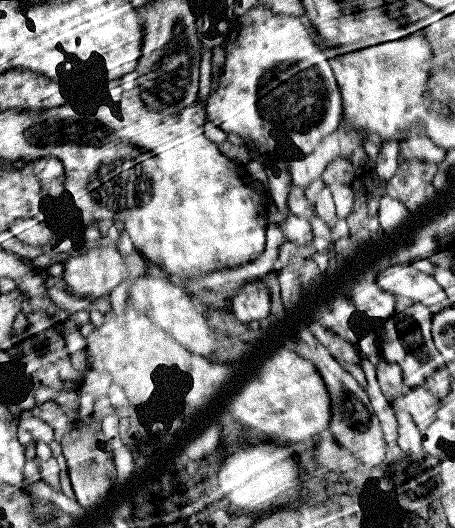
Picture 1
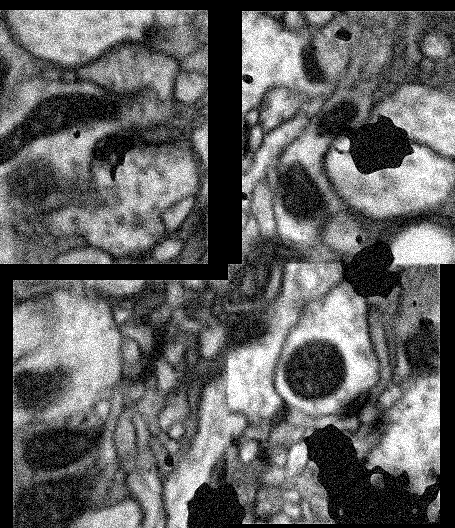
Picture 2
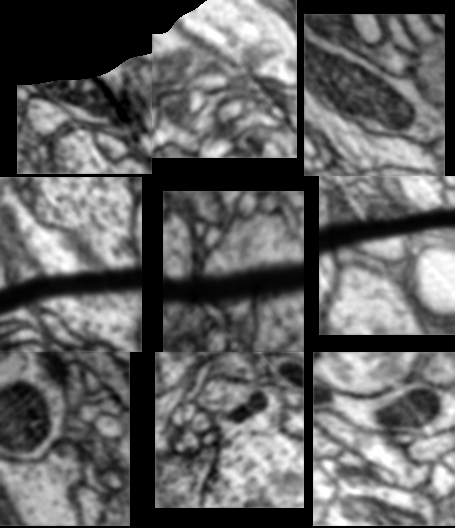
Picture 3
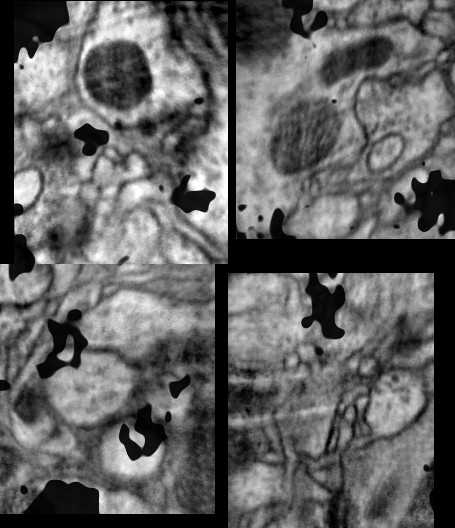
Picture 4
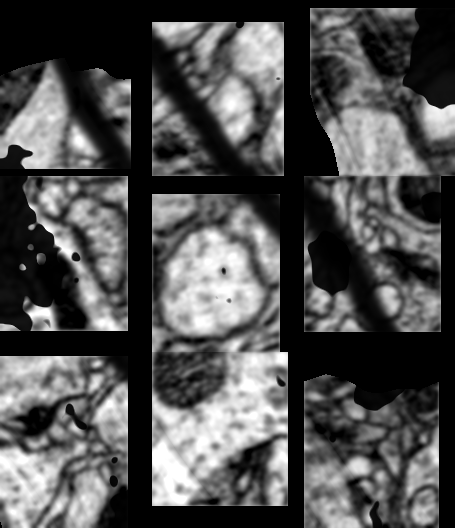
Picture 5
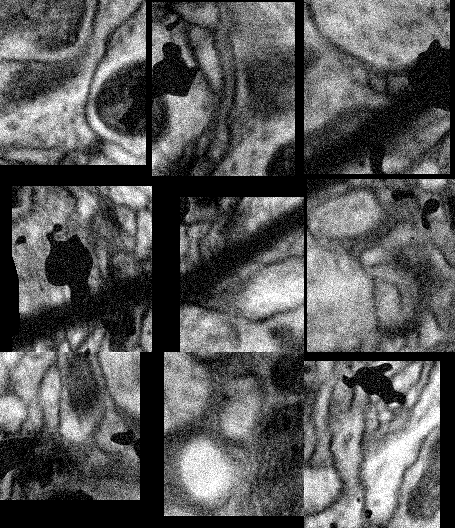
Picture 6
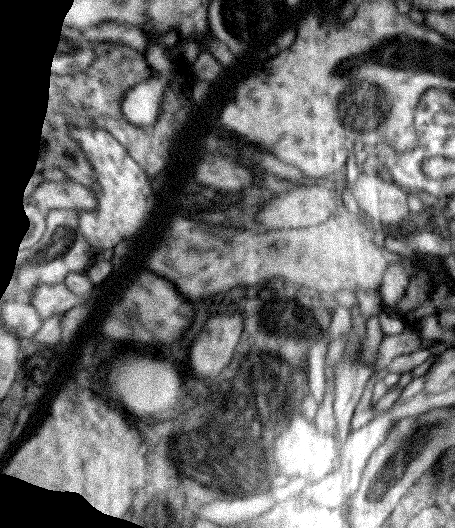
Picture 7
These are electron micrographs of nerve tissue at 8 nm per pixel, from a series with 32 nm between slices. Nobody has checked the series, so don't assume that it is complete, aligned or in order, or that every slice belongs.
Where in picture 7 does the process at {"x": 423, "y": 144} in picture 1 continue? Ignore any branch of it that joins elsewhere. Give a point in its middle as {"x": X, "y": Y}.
{"x": 109, "y": 33}

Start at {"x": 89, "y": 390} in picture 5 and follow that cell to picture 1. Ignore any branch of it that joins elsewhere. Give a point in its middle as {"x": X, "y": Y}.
{"x": 49, "y": 469}

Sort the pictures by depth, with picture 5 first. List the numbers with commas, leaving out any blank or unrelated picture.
5, 4, 1, 7, 6, 2, 3

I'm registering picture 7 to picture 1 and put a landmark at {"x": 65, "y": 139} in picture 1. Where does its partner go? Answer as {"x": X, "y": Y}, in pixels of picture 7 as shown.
{"x": 426, "y": 65}

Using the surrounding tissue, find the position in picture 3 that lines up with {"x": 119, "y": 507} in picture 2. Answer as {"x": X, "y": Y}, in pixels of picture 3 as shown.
{"x": 402, "y": 180}

